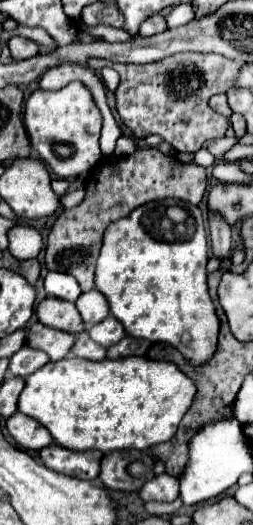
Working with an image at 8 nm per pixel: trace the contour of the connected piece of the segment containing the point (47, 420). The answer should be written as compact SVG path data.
M76 356L48 362L36 374L26 378L26 386L18 400L18 410L38 420L52 434L58 446L68 450L100 450L102 454L116 450L146 450L154 444L168 442L184 414L188 412L196 394L194 382L178 370L176 364L166 360L153 360L147 356L128 356L120 360L84 360Z

